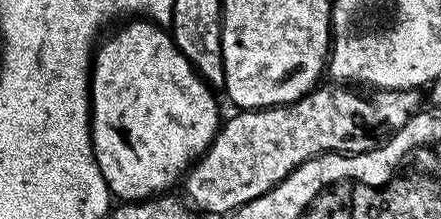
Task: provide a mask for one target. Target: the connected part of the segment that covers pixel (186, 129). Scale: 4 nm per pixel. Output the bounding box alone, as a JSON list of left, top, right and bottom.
[91,20,221,202]

